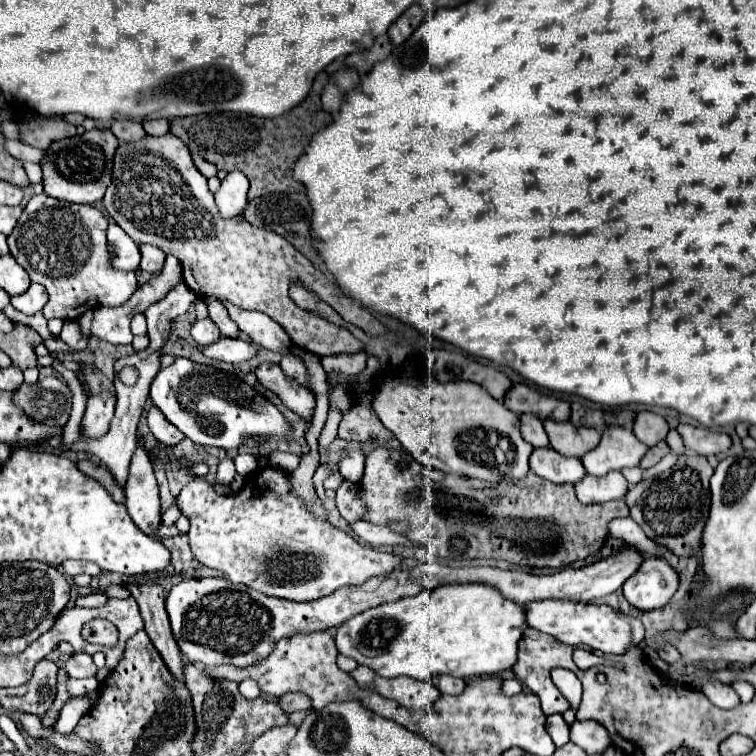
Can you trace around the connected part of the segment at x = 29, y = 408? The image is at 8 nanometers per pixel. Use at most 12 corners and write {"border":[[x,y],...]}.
{"border":[[47,376],[21,384],[13,402],[33,420],[65,426],[71,390]]}

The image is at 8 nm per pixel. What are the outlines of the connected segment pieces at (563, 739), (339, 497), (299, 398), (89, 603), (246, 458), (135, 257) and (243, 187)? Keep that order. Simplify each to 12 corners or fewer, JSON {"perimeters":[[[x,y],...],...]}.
{"perimeters":[[[561,714],[547,716],[545,728],[555,746],[569,742]],[[355,484],[335,490],[339,514],[349,524],[363,520],[367,508]],[[263,362],[255,376],[289,410],[313,420],[315,394]],[[103,592],[79,596],[75,606],[101,608],[107,602]],[[251,454],[233,458],[237,474],[249,476],[257,470],[257,460]],[[113,220],[107,242],[111,268],[139,268],[137,244]],[[241,172],[221,180],[215,202],[223,218],[247,204],[249,182]]]}

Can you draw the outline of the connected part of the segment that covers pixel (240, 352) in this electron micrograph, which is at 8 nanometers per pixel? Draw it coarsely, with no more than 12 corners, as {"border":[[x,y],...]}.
{"border":[[221,336],[203,354],[219,362],[241,364],[257,356],[253,342]]}

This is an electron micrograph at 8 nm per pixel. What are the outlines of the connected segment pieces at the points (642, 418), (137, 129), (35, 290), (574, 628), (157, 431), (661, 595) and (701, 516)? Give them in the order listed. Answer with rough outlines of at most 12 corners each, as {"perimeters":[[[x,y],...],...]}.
{"perimeters":[[[639,412],[635,436],[655,446],[665,440],[669,424],[653,412]],[[115,120],[111,132],[123,142],[147,136],[133,120]],[[31,284],[25,294],[13,296],[19,312],[33,316],[47,304],[47,290]],[[525,604],[527,624],[571,646],[623,654],[631,626],[607,604]],[[155,406],[147,414],[153,436],[163,446],[177,446],[183,434]],[[647,558],[623,584],[637,610],[663,608],[679,576],[665,558]],[[683,454],[667,476],[631,486],[645,534],[697,556],[713,466]]]}

